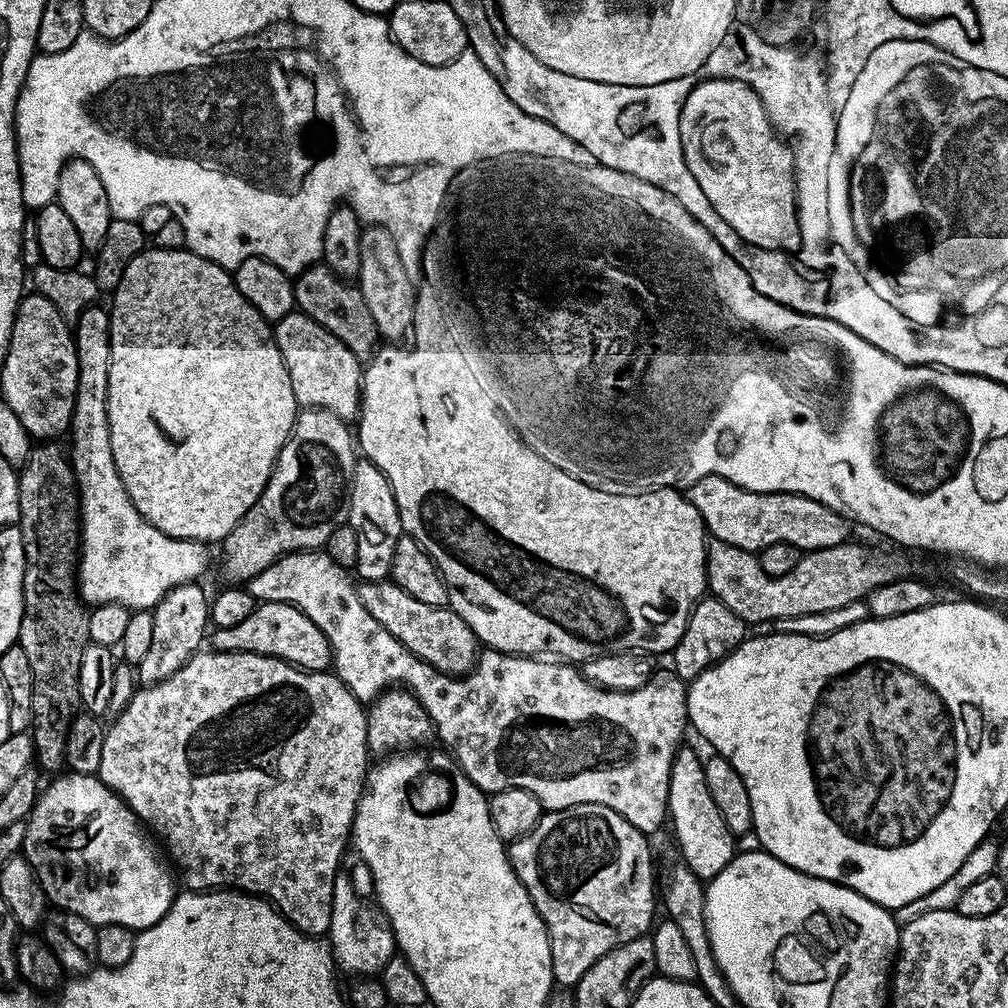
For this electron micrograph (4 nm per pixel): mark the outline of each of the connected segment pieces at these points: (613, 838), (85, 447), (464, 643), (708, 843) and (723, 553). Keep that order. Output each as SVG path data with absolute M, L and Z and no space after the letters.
M579 804L569 808L554 808L545 811L540 817L538 826L534 826L534 830L530 830L530 834L511 841L507 845L508 861L511 862L513 870L518 874L522 886L526 886L526 890L548 931L550 954L552 955L552 974L557 985L575 986L580 981L580 976L586 974L586 970L590 970L590 966L594 966L594 962L598 962L598 958L610 954L610 950L614 950L634 938L645 935L653 927L652 915L655 914L656 908L658 912L658 876L657 873L652 873L652 852L648 849L648 840L649 837L634 826L630 826L630 822L626 822L626 818L622 818L622 814L618 814L606 806Z
M93 306L85 308L84 313L74 322L74 339L76 342L76 357L78 358L78 378L76 379L76 401L74 402L74 414L72 415L72 427L70 437L72 436L72 452L70 448L70 459L72 470L76 473L76 486L80 498L80 550L78 553L78 591L80 599L85 605L95 606L97 604L121 604L129 610L151 610L155 608L156 603L163 598L166 593L174 586L179 584L191 584L199 581L200 575L208 568L208 552L203 543L199 540L179 540L173 536L162 534L153 526L144 515L137 510L134 502L126 494L122 486L122 478L114 466L114 454L110 450L110 430L108 429L108 379L110 378L110 312L107 307Z
M392 579L366 580L359 585L362 606L374 614L377 622L382 622L406 650L410 650L439 672L448 676L462 676L472 670L478 655L478 641L476 635L462 622L462 618L451 607L426 606L426 602L418 602L411 594L406 594L402 586L398 586Z
M681 746L676 751L670 770L668 816L670 828L672 824L672 832L676 835L676 844L680 847L679 859L699 880L713 880L724 867L732 863L733 856L738 852L737 841L726 822L722 822L722 814L718 806L714 806L714 798L710 798L704 777L704 760L696 757L695 750L688 746Z
M712 538L708 542L708 587L707 591L716 596L738 618L742 618L745 625L764 624L785 620L786 618L798 618L806 614L822 614L826 610L838 610L842 606L850 606L850 602L859 600L867 601L868 596L878 586L886 586L895 580L903 580L909 575L908 564L896 552L875 552L864 544L852 544L845 542L838 546L819 548L813 552L804 552L801 555L798 566L790 570L790 574L771 576L762 570L760 557L757 553L747 552L730 542Z

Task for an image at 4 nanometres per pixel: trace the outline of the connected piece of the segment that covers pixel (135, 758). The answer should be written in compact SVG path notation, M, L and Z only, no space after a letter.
M201 650L192 653L192 656L181 668L174 670L174 674L170 674L162 682L137 687L136 691L132 693L128 705L125 706L122 711L115 713L113 720L116 721L114 721L112 725L110 723L107 725L104 733L104 741L102 742L102 762L100 763L100 771L98 773L100 780L110 791L116 793L116 795L132 809L132 813L139 818L140 823L151 829L162 841L162 844L162 839L164 839L165 845L163 844L163 847L166 849L166 852L166 847L168 847L169 853L167 852L167 855L170 857L170 860L170 855L172 855L173 861L171 860L171 863L174 865L175 871L179 873L179 875L180 872L184 875L183 887L188 890L239 890L261 897L269 901L272 907L275 908L280 915L286 917L300 932L304 932L307 936L323 937L330 926L330 906L334 902L334 882L336 881L336 877L341 875L342 872L340 859L344 856L344 847L347 849L350 844L354 814L356 813L356 807L360 801L360 796L364 793L364 781L370 767L370 753L368 751L368 713L365 705L350 694L350 690L347 686L331 671L305 672L304 669L296 668L294 665L285 662L285 660L279 660L273 656L263 656L262 654L254 654L253 652L217 652L215 650Z

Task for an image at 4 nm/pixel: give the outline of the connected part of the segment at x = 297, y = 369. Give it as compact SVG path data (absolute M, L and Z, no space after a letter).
M294 310L286 314L286 318L275 321L274 339L282 354L282 362L286 362L286 370L290 374L290 382L294 386L294 398L301 409L325 408L345 422L352 422L360 415L360 386L362 383L362 361L353 354L346 342L340 342L330 330L326 330L314 318L305 312Z

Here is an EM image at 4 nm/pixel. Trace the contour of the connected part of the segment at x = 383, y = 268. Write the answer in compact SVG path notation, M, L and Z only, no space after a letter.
M368 226L362 234L362 270L358 277L358 287L381 337L388 342L400 342L412 331L412 319L416 309L416 293L413 277L406 274L402 258L398 258L398 246L385 228Z

